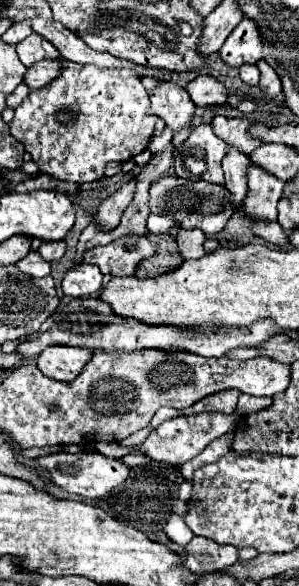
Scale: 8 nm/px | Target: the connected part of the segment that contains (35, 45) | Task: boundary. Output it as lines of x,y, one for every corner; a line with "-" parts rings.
32,33
24,41
20,41
16,45
16,53
26,67
30,67
32,63
42,61
42,59
60,59
58,49
54,45
50,45
44,37
38,37
38,33

